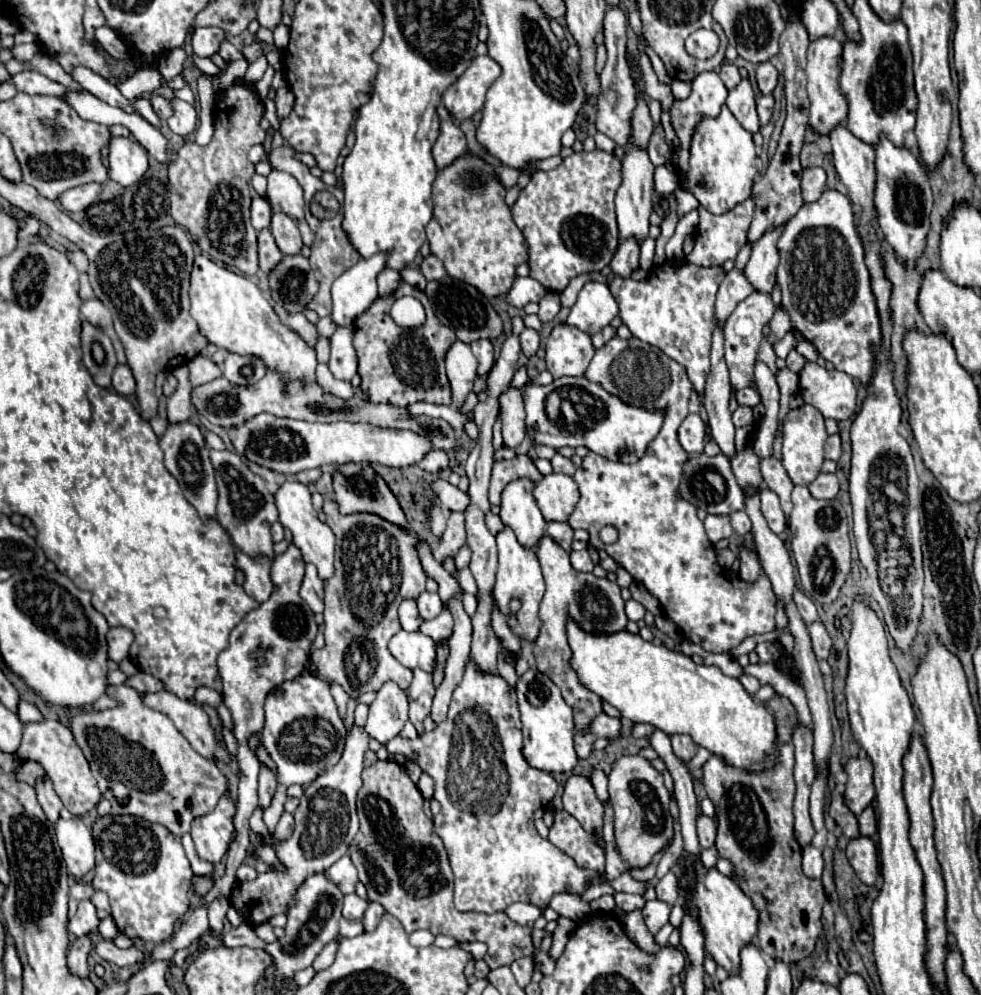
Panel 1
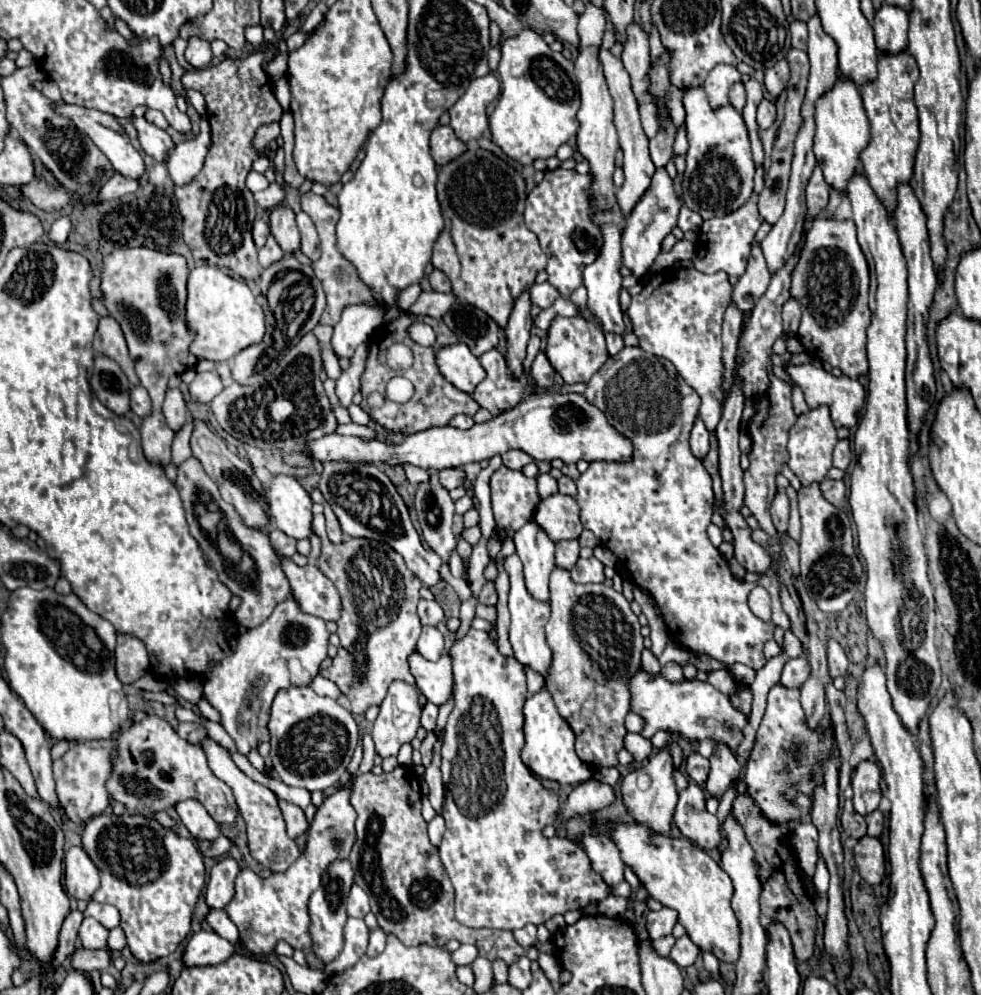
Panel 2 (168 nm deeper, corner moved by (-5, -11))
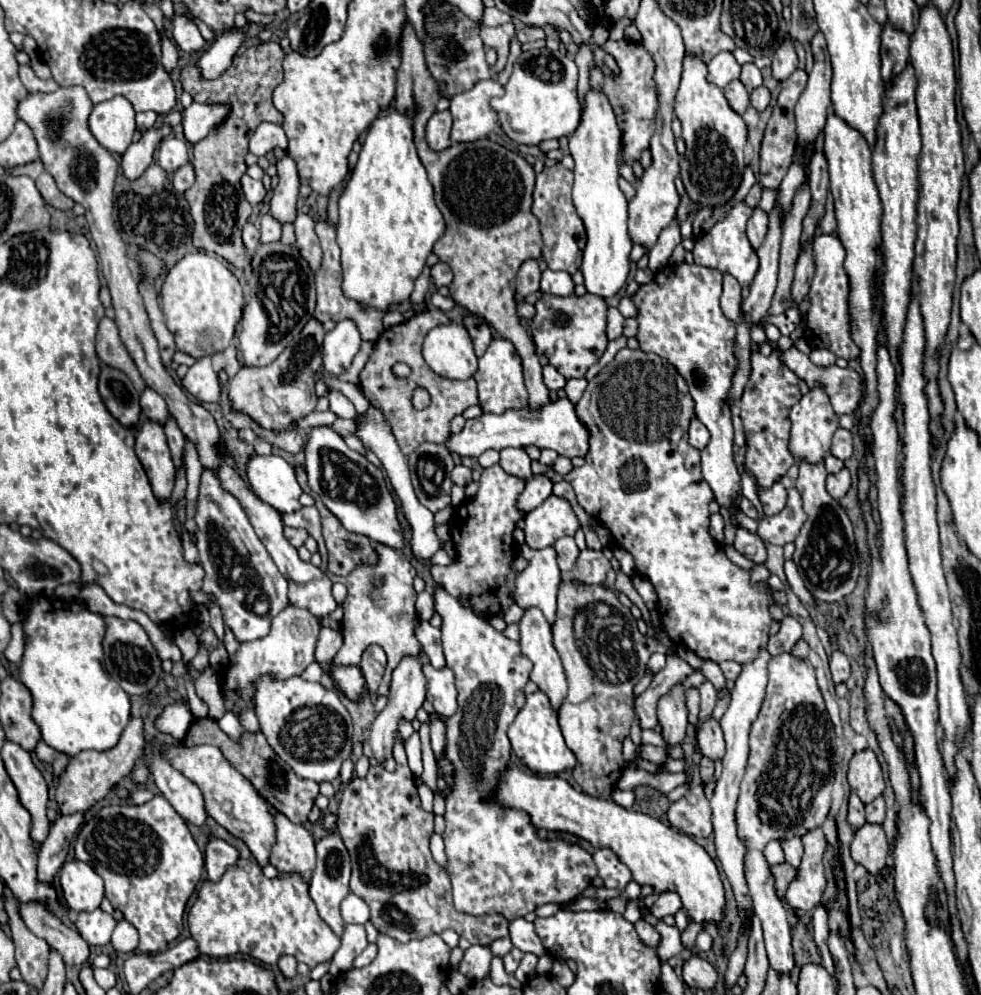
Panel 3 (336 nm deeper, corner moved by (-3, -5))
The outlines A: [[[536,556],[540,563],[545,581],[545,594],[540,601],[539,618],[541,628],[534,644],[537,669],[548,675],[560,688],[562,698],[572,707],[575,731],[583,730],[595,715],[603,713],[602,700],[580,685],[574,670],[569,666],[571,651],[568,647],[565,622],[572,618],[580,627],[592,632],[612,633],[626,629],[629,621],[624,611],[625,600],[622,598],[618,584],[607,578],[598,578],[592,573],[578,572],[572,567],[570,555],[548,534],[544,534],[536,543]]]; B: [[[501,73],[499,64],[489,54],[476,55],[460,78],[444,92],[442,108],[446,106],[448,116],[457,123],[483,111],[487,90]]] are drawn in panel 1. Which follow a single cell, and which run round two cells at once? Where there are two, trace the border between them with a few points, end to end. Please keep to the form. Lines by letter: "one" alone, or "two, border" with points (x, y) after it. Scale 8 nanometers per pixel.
A: one
B: one

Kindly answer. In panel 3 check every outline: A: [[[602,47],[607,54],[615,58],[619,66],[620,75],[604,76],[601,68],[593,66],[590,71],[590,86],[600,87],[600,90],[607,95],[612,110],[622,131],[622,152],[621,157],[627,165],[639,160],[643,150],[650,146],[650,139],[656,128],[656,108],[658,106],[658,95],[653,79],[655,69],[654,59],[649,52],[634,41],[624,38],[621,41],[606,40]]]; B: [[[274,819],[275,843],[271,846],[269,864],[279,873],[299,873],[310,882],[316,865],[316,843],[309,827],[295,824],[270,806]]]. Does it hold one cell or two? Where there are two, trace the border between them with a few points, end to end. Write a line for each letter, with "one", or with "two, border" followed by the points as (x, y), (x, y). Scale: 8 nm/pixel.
A: one
B: one

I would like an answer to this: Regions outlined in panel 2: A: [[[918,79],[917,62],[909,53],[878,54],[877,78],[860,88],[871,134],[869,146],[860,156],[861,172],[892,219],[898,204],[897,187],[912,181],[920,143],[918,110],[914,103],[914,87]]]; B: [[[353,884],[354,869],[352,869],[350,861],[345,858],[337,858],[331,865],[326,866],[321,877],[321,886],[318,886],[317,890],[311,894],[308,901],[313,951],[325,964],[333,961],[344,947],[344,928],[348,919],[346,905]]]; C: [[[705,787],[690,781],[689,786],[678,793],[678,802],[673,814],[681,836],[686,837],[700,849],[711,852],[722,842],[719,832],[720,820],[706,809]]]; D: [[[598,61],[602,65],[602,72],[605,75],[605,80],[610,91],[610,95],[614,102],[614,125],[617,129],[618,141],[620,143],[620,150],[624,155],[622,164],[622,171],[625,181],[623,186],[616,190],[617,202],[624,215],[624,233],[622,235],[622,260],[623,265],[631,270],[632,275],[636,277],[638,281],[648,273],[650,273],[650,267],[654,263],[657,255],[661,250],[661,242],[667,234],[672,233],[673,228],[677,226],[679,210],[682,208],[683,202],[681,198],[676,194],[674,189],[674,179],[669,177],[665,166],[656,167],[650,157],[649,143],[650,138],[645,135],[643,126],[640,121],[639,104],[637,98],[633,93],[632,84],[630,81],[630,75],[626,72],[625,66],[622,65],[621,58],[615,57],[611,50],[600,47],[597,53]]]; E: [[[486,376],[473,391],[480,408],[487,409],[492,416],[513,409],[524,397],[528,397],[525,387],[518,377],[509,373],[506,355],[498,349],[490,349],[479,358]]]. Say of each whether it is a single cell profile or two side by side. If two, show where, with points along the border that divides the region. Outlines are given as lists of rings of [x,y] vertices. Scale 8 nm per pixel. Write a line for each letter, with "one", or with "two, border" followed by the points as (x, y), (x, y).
A: one
B: one
C: one
D: two, border (656, 167), (648, 187), (636, 201), (626, 218)
E: one

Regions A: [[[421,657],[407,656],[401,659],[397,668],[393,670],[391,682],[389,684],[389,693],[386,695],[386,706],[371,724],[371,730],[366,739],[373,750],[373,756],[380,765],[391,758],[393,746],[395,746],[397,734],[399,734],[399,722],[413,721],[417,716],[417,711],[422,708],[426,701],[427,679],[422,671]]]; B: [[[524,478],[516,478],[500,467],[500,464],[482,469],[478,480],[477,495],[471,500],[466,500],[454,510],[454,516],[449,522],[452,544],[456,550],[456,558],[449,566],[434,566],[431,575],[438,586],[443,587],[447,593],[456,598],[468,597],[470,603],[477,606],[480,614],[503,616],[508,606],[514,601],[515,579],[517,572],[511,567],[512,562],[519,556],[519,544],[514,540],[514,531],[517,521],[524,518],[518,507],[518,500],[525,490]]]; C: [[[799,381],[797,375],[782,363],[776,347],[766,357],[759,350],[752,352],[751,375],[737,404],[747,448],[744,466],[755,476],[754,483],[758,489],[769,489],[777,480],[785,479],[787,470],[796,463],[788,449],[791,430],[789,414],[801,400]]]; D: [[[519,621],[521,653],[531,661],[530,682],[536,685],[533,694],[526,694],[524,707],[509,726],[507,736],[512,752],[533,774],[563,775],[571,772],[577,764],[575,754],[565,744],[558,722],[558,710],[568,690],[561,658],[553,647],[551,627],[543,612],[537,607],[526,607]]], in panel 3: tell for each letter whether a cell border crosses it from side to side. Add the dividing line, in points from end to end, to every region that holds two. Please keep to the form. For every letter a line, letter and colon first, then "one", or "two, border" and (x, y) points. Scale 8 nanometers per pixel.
A: one
B: one
C: one
D: two, border (537, 689), (549, 699), (550, 704), (557, 710)

